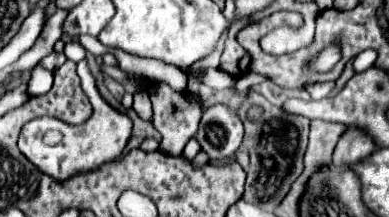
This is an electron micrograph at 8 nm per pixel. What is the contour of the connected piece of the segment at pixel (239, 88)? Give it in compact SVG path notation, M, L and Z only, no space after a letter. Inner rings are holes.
M248 71L244 75L236 79L234 85L235 91L239 93L247 92L252 86L257 85L258 83L261 83L265 80L267 80L266 77Z

